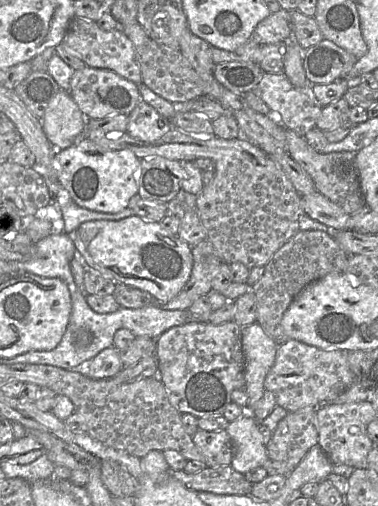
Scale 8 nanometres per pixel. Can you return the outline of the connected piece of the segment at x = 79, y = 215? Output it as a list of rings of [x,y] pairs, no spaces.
[[[74,201],[61,205],[60,211],[64,220],[64,233],[66,234],[75,231],[82,223],[87,221],[117,221],[135,214],[129,206],[117,213],[103,213],[80,207]]]

